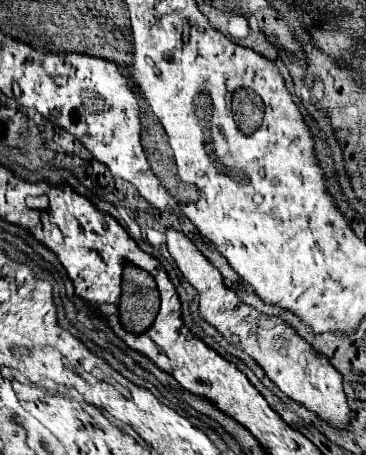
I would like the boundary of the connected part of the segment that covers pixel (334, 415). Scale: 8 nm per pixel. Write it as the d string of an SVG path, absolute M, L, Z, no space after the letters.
M168 229L166 231L166 247L176 261L176 267L184 275L184 279L198 291L200 303L198 311L200 317L210 323L222 337L240 347L244 353L248 353L266 373L266 377L292 401L298 405L306 407L308 411L316 413L322 421L328 425L346 431L348 421L350 421L350 407L346 403L346 395L342 391L342 375L328 363L326 357L318 355L308 347L304 339L296 335L292 327L288 327L282 319L278 317L268 317L258 313L256 309L244 305L234 291L230 291L224 281L220 271L192 245L192 241L178 233Z

